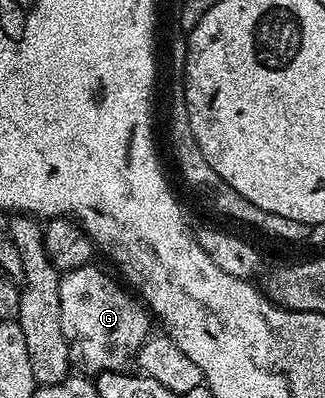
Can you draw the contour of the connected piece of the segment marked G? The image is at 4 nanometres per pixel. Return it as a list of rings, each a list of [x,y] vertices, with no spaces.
[[[92,262],[83,264],[60,277],[58,302],[62,302],[62,334],[66,334],[73,369],[84,374],[122,372],[129,367],[128,363],[133,363],[136,353],[150,335],[150,312],[127,287],[119,288],[102,269],[95,268],[94,265]]]

